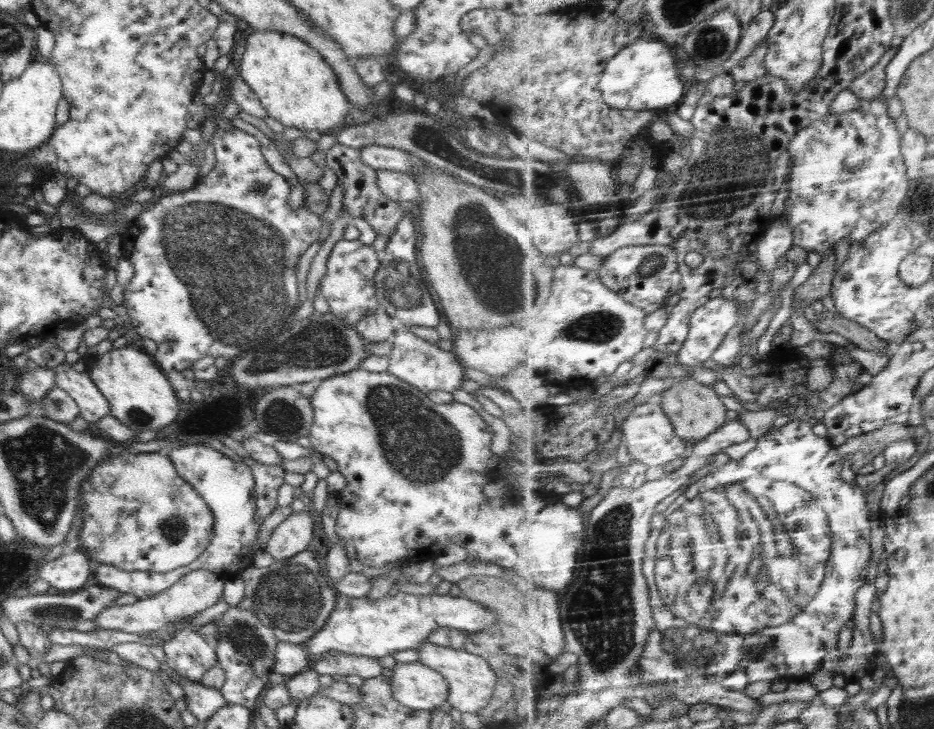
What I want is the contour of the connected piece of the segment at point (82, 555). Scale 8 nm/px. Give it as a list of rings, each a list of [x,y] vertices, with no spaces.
[[[79,546],[68,555],[44,562],[38,569],[38,576],[58,590],[73,592],[91,583],[94,565],[87,552]]]

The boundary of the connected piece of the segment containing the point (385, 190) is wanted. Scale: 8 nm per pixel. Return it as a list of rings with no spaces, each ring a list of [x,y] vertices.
[[[377,170],[378,186],[380,191],[392,201],[399,202],[418,202],[418,183],[415,177],[408,173]]]

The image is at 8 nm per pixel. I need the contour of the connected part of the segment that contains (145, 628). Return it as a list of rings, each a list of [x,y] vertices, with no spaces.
[[[209,570],[190,571],[161,593],[156,593],[147,599],[137,599],[133,604],[110,605],[103,608],[93,620],[98,624],[96,629],[119,630],[120,632],[144,635],[152,630],[164,628],[169,622],[190,620],[196,614],[204,612],[206,608],[214,606],[218,600],[224,599],[223,586],[224,580],[220,578],[219,574]]]

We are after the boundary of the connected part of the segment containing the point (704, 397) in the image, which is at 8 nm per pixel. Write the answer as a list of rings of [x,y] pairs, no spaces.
[[[689,377],[674,384],[674,387],[670,387],[659,397],[661,407],[674,422],[676,435],[686,439],[686,443],[702,443],[729,422],[728,408],[724,406],[717,391],[716,387],[706,386],[706,384]]]

